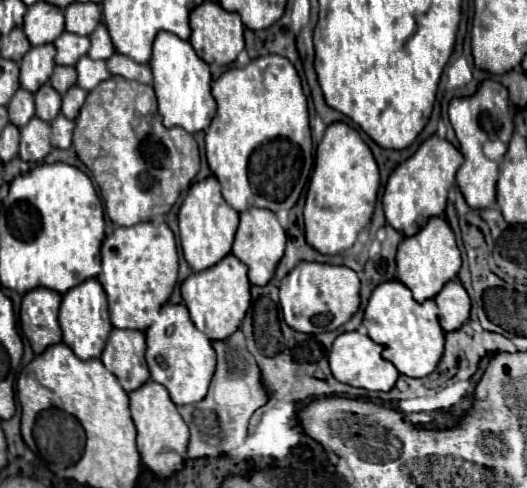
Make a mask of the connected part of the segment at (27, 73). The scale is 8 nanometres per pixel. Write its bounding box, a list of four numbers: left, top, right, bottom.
[19,44,55,94]

